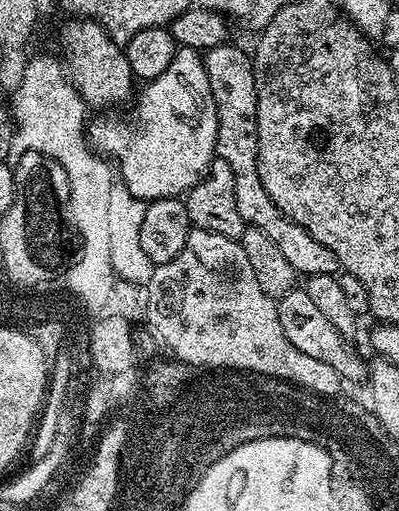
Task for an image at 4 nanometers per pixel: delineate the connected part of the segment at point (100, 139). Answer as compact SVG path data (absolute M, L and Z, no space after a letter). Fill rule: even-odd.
M178 46L171 65L167 65L167 69L159 73L159 77L148 80L142 87L145 88L142 91L140 88L136 103L138 102L137 107L141 110L141 119L146 127L142 131L129 131L129 123L125 119L97 119L94 123L92 120L92 142L98 152L112 160L125 188L136 199L152 201L184 196L205 174L217 149L217 110L211 93L211 81L207 81L202 52L195 48Z

